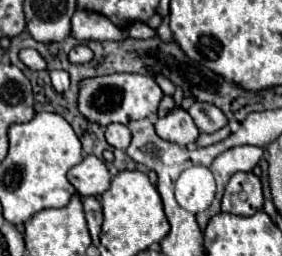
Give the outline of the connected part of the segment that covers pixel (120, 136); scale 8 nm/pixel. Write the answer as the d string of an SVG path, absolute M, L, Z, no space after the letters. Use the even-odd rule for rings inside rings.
M111 123L105 129L105 139L115 149L127 149L127 145L131 143L131 131L121 123Z

